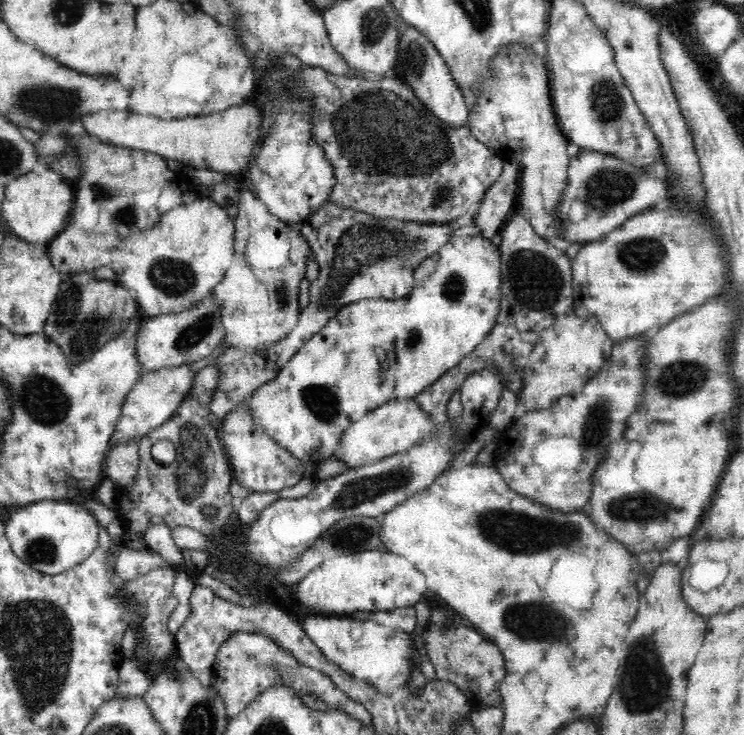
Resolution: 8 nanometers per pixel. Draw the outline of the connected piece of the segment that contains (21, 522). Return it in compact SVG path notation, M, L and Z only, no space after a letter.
M68 500L39 501L10 514L5 520L5 535L15 555L26 565L46 575L60 575L82 564L98 546L100 525L96 519L84 506Z

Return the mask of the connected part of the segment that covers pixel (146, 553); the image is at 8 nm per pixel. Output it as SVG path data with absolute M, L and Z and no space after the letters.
M124 547L115 558L115 578L117 581L128 582L144 577L152 570L166 569L172 564L170 558L152 549L130 549Z

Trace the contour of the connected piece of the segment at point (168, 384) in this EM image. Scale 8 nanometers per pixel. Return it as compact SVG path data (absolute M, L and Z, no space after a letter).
M189 364L144 373L126 395L121 415L112 434L112 440L110 440L109 452L119 445L126 445L135 439L140 440L161 427L177 411L178 405L190 392L195 374L196 372L189 370Z

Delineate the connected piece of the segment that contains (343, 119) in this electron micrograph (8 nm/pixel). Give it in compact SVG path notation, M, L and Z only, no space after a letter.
M302 65L297 75L289 78L290 95L296 95L300 99L310 99L311 114L313 117L309 120L311 124L312 138L322 150L326 152L325 157L334 169L335 183L331 188L329 201L340 208L353 208L357 211L366 212L374 217L390 217L401 221L416 221L423 223L450 223L474 206L478 206L486 194L486 190L500 178L504 170L504 157L497 154L486 143L479 141L473 134L468 125L456 128L452 127L440 118L436 117L422 101L420 101L413 89L407 83L404 83L399 77L394 75L382 76L382 78L372 78L366 76L338 76L328 72L324 68Z

